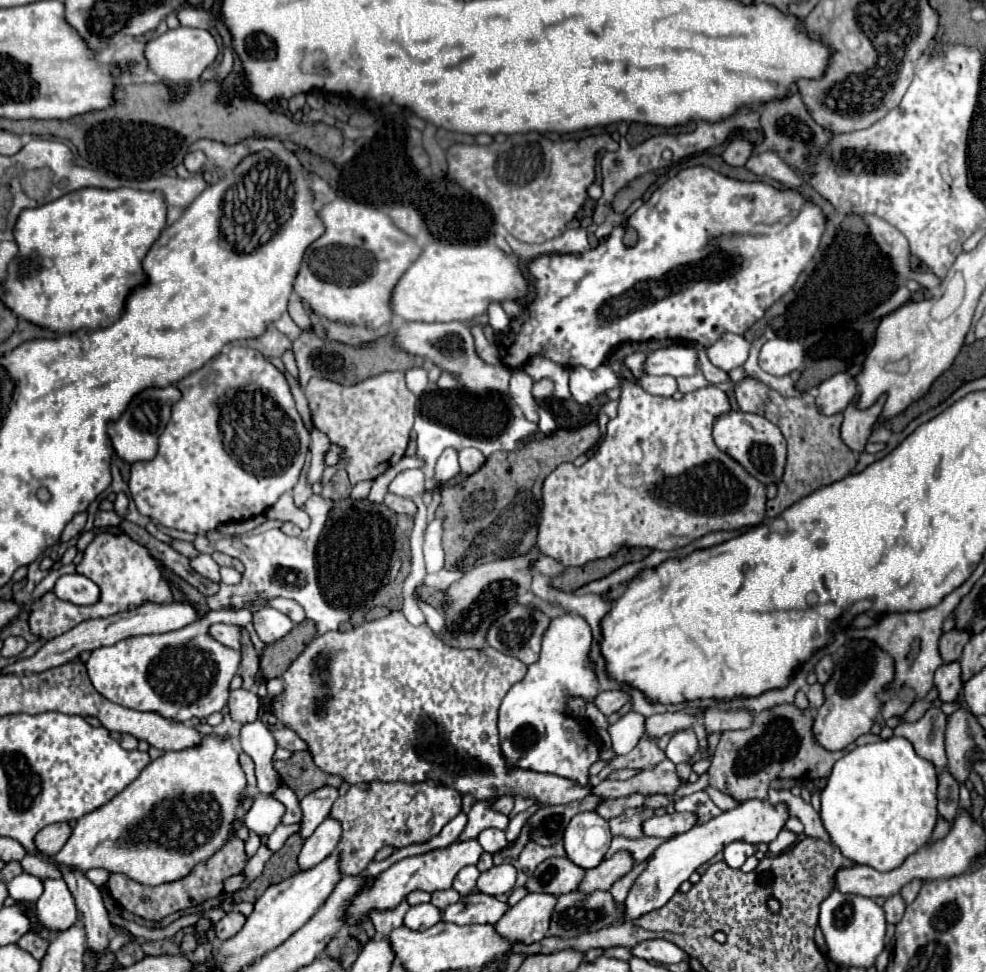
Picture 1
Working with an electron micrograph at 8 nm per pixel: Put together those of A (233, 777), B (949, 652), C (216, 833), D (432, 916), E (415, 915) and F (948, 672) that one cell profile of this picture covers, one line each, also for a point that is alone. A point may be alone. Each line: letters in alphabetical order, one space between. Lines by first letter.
A C
B
D E
F

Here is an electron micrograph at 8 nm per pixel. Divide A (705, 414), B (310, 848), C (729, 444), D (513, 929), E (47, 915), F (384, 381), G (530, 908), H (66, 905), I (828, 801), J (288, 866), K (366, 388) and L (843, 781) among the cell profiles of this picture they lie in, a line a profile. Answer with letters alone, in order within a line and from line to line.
A
B
C
D G
E H
F K
I L
J

